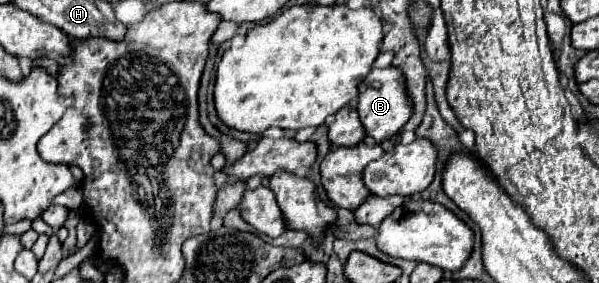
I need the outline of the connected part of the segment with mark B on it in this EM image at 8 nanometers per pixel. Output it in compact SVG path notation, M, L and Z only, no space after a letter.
M392 66L382 68L382 70L372 70L358 84L356 110L358 110L366 136L374 138L378 144L386 138L392 138L410 118L410 106L406 106L406 96L402 94L402 74L398 74L398 70L394 70Z

